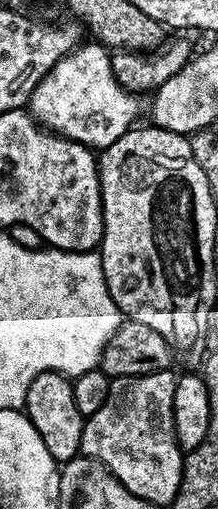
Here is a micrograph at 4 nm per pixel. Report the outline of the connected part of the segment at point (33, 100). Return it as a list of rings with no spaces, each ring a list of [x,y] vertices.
[[[94,41],[85,43],[59,59],[50,73],[35,86],[29,100],[29,111],[35,122],[46,130],[84,143],[86,147],[102,149],[113,145],[117,137],[136,126],[140,96],[134,91],[126,91],[117,77],[113,77],[112,52],[108,48]]]

